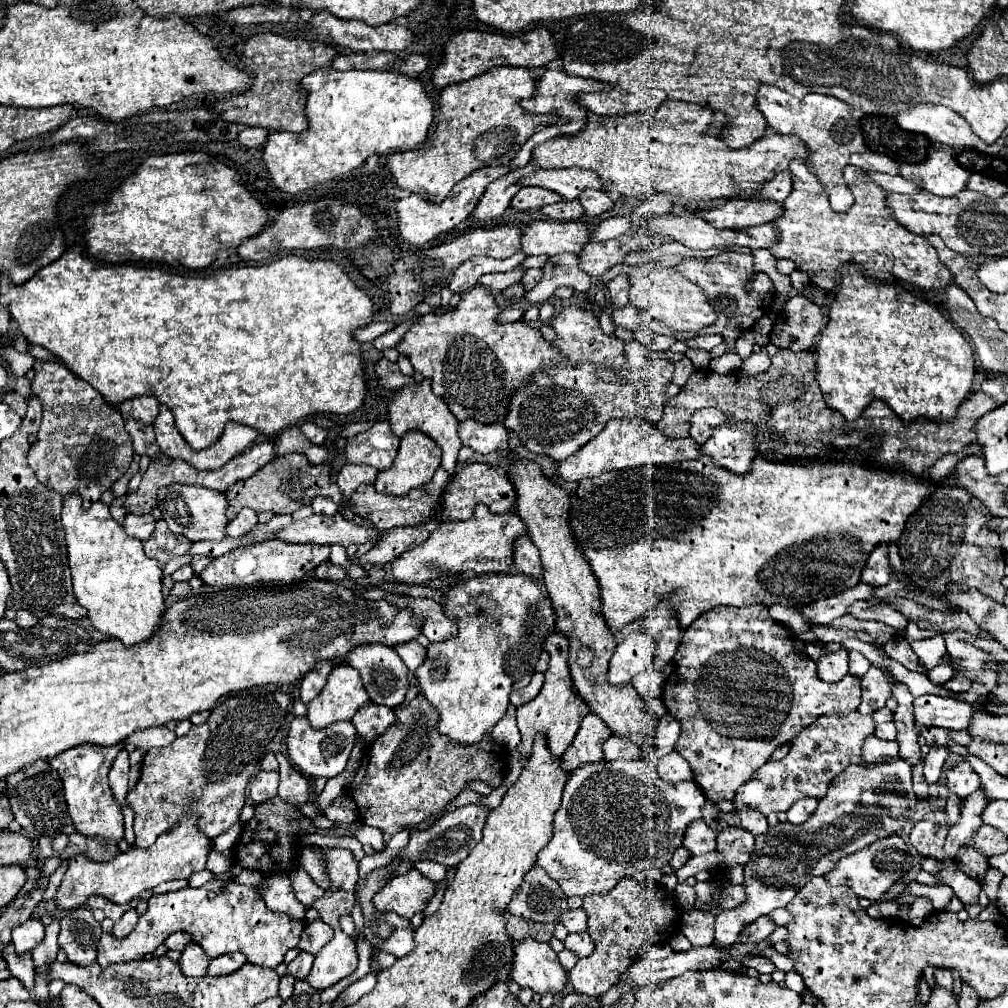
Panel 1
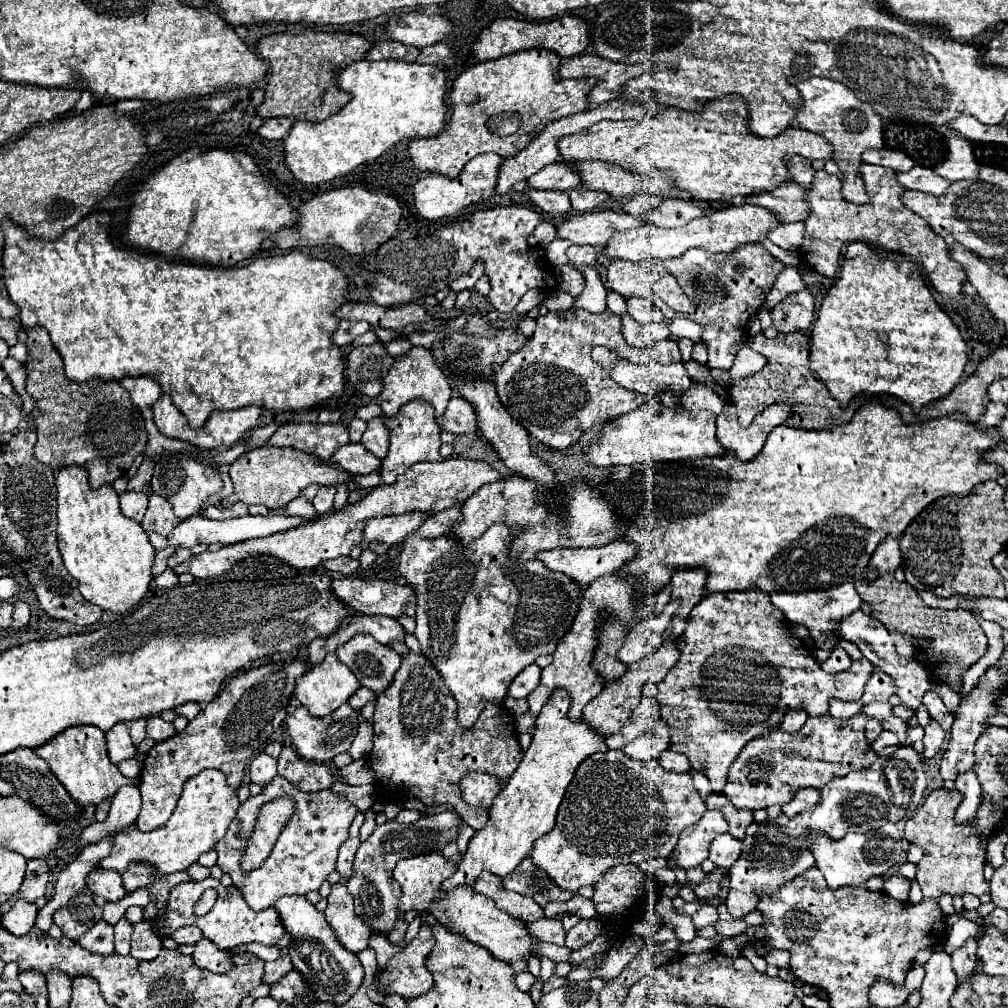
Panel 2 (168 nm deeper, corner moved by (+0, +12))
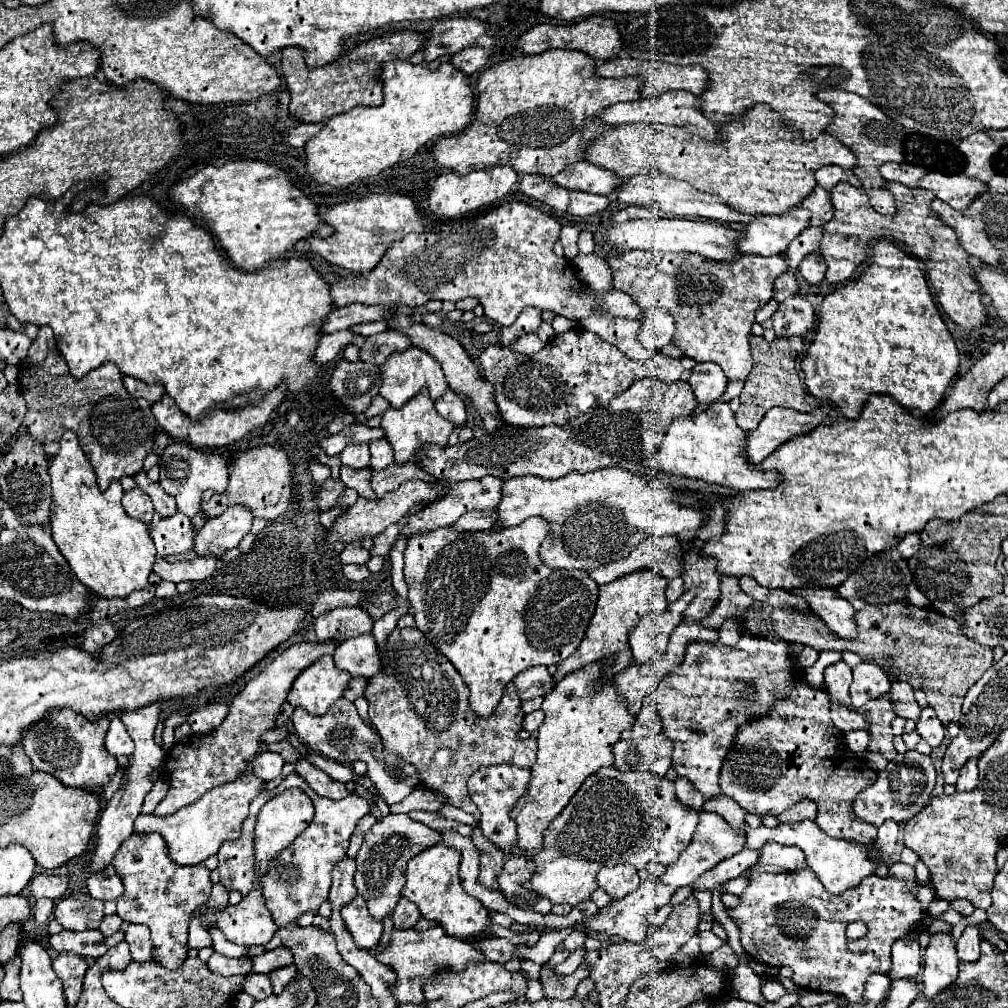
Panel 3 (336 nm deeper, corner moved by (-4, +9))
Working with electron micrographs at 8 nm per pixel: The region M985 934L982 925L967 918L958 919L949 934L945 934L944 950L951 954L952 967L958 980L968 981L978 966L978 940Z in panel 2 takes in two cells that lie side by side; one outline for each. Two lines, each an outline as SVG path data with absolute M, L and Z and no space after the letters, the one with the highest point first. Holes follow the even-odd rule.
M967 918L958 919L951 928L951 932L945 934L946 943L943 948L950 954L953 950L962 947L967 939L979 940L984 934L985 928L982 925L978 925Z
M969 938L962 947L953 950L951 954L952 967L958 980L968 981L978 966L977 958L978 940Z

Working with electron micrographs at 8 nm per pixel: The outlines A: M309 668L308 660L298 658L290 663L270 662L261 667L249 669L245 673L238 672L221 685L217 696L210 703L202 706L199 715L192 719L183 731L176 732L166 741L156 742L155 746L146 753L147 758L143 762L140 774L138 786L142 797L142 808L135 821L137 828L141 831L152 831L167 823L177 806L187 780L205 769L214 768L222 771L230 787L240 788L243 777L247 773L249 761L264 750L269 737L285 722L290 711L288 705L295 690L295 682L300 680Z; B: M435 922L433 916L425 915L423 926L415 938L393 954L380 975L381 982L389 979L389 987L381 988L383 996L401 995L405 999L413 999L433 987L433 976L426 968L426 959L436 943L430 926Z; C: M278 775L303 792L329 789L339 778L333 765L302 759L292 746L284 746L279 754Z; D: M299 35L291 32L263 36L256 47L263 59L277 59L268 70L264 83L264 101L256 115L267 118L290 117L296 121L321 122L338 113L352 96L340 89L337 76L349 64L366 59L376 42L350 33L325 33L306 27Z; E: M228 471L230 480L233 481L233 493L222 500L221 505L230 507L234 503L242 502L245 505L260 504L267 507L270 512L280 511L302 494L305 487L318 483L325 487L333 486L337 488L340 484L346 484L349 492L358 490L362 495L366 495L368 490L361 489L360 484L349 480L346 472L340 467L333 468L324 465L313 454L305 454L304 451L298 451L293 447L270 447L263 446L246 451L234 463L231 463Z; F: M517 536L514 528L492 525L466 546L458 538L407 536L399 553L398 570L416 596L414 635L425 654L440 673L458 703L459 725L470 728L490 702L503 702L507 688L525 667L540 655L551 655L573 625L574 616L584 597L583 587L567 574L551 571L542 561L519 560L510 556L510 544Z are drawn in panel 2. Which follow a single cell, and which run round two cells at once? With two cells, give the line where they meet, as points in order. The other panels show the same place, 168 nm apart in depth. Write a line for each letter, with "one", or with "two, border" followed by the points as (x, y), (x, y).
A: one
B: one
C: one
D: one
E: one
F: one

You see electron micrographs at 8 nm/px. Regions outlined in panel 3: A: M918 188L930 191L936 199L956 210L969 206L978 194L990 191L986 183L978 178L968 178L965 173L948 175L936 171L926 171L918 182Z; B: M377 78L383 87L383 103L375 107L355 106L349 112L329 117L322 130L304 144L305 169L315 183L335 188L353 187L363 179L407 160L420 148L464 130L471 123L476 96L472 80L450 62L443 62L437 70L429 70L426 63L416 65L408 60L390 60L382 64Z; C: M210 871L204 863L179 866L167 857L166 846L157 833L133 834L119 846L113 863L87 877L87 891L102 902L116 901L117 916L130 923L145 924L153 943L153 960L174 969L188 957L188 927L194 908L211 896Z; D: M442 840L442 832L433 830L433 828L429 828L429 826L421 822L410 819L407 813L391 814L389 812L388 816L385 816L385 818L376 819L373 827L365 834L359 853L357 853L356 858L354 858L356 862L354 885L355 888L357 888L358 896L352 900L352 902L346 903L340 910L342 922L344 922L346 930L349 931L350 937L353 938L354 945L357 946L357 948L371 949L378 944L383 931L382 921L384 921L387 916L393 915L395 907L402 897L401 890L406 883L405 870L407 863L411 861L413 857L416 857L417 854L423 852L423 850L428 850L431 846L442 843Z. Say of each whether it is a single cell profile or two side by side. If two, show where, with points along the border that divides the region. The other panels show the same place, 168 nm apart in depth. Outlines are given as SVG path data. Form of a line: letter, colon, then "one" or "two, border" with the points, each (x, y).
A: one
B: one
C: two, border (112, 863), (123, 885), (122, 894), (116, 901)
D: two, border (358, 896), (360, 895), (364, 899), (368, 912), (381, 922)

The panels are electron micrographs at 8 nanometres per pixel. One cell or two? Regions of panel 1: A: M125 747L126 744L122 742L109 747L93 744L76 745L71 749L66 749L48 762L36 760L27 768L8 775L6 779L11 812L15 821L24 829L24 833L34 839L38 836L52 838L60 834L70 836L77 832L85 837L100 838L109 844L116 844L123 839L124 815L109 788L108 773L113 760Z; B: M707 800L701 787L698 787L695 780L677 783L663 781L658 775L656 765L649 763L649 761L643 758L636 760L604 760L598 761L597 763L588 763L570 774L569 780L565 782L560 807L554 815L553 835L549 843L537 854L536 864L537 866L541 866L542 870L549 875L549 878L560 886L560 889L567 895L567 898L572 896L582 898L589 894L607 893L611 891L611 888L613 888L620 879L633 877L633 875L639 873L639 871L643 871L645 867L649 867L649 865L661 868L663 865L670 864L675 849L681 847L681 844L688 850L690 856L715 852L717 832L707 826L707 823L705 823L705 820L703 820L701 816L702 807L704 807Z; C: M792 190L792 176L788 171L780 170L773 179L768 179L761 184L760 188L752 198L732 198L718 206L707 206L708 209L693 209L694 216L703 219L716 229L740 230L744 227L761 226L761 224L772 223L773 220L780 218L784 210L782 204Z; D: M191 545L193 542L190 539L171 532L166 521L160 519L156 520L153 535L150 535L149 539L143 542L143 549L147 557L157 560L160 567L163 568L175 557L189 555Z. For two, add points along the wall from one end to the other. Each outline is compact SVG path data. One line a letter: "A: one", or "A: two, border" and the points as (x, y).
A: two, border (48, 761), (60, 777), (68, 816), (76, 831)
B: two, border (701, 819), (694, 820), (685, 829), (682, 844)
C: two, border (752, 198), (771, 199), (781, 204)
D: one

